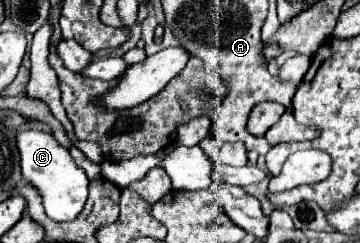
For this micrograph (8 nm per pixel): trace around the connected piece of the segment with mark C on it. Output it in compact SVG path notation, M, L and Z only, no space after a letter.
M25 130L17 134L17 146L21 154L23 182L39 190L47 216L55 222L69 222L77 218L77 214L83 210L87 200L89 180L85 172L79 166L75 166L69 150L63 148L51 134L37 130Z

